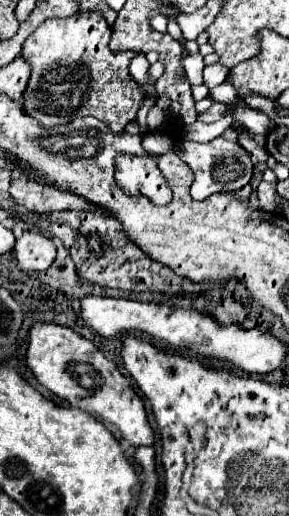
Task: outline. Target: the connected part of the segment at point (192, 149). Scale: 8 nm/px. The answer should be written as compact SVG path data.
M219 136L205 144L179 142L175 146L175 154L195 174L195 182L191 184L193 200L205 200L207 196L211 196L215 192L235 192L235 190L243 188L253 176L253 162L249 158L249 152L243 150L235 140L227 140L225 136Z

